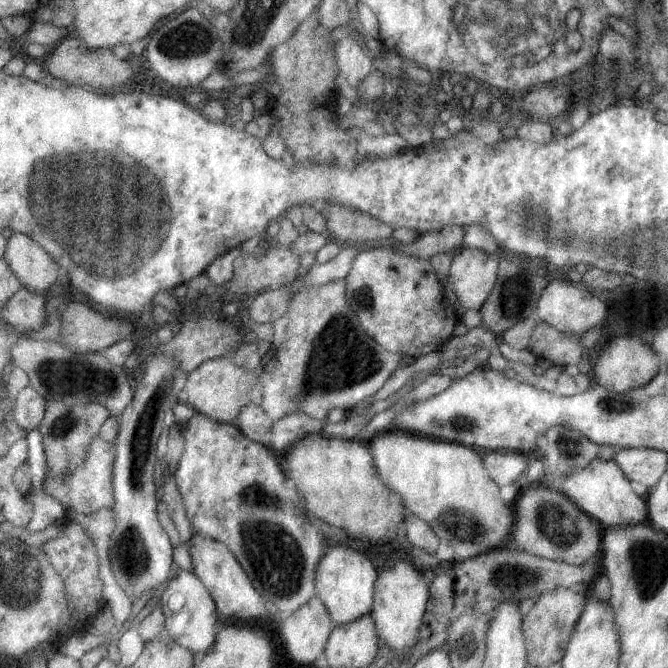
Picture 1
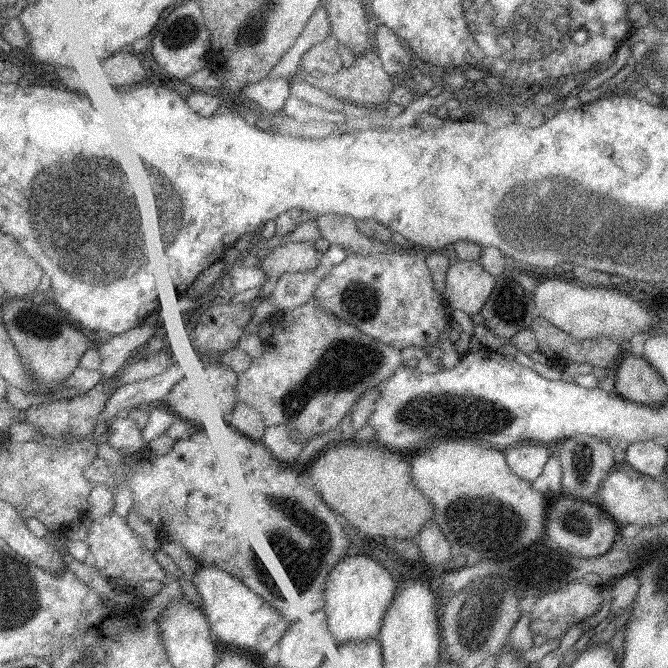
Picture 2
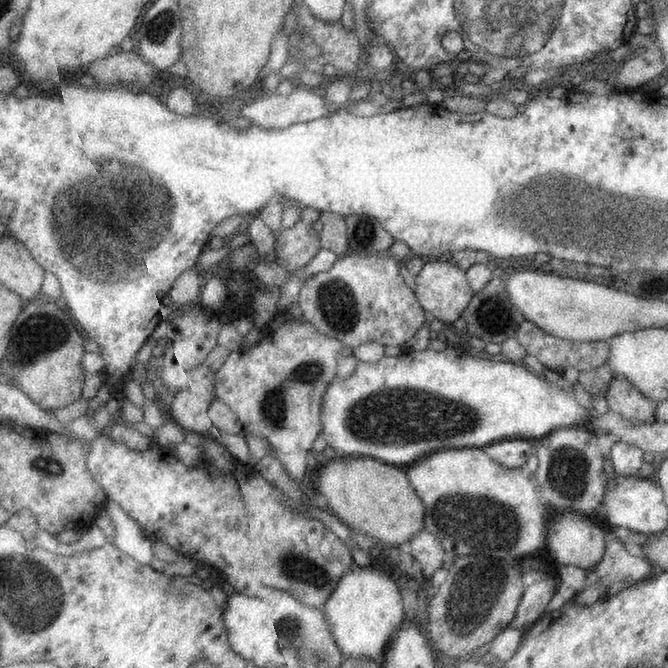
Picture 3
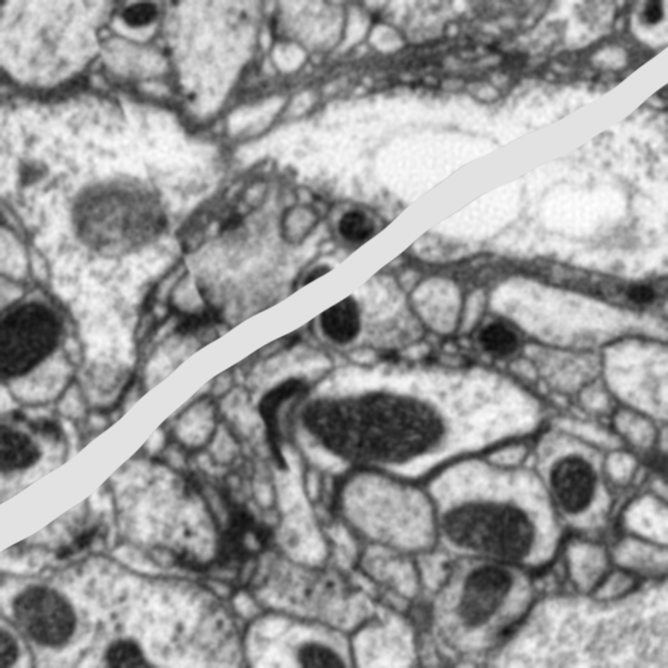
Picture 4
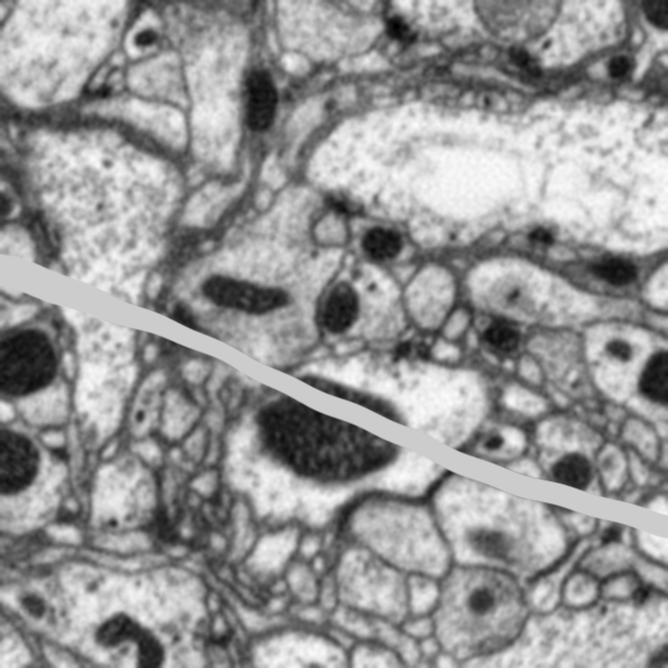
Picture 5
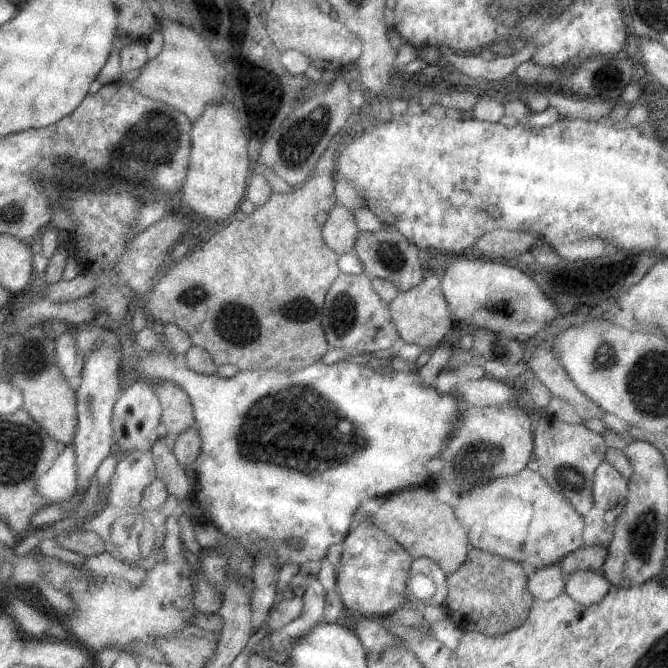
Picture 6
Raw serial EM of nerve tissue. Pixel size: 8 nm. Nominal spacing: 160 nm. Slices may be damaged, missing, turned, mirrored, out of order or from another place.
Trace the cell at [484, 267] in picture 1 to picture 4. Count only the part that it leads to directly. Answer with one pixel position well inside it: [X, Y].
[438, 300]

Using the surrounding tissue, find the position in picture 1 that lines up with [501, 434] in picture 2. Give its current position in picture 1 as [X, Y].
[484, 442]

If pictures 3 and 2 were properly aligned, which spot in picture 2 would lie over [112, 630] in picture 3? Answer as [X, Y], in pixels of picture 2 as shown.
[95, 629]

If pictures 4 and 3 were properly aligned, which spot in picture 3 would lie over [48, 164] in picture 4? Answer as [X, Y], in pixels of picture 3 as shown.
[57, 180]

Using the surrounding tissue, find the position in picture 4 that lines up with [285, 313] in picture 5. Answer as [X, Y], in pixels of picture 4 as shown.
[269, 297]

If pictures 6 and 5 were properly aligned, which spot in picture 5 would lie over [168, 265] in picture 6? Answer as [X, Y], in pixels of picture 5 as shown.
[170, 258]

